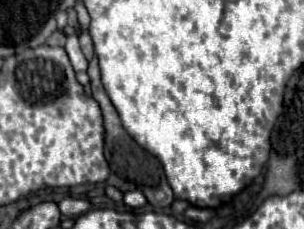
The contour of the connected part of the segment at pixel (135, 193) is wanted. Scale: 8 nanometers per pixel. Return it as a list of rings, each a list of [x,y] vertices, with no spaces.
[[[135,189],[133,191],[127,191],[123,195],[123,203],[127,207],[131,207],[131,209],[139,209],[139,207],[143,207],[147,203],[147,199],[145,199],[145,195],[140,190]]]

